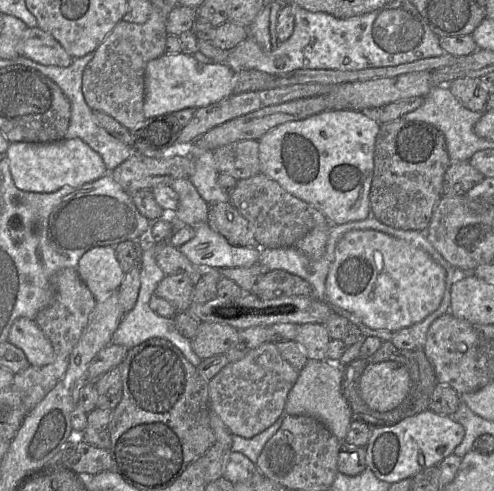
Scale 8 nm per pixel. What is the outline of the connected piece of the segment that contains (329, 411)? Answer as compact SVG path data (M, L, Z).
M308 359L288 393L284 410L288 415L308 415L318 419L343 442L354 417L350 404L343 394L342 367L328 360Z

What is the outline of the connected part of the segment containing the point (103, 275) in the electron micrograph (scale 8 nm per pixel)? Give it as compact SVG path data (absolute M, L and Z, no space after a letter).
M114 246L95 247L80 258L77 270L96 300L119 289L125 273L116 257Z

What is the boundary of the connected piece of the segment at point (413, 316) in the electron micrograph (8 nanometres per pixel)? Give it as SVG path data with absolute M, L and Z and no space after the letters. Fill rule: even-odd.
M352 230L335 248L325 295L329 305L351 312L369 328L395 333L433 313L445 287L445 269L422 248L376 230Z

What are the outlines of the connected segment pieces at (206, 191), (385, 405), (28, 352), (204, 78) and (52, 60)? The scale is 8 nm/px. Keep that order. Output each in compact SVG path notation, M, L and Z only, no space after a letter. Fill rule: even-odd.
M204 151L194 155L195 171L190 177L201 197L208 204L229 202L230 195L218 184L219 170L213 151Z
M396 361L371 364L360 377L360 391L364 402L373 411L391 411L409 396L409 372Z
M16 319L9 330L8 342L20 348L32 366L45 366L54 360L51 342L32 319Z
M163 54L150 60L145 71L146 119L185 109L205 107L234 94L234 71L225 63L202 63L188 54Z
M38 27L26 29L20 56L42 65L59 67L68 67L74 60L51 34Z

